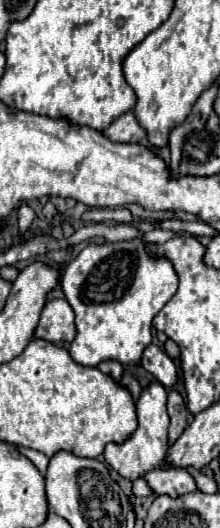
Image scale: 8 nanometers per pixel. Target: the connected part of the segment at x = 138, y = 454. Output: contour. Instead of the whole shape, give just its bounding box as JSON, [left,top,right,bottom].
[104,382,170,482]

